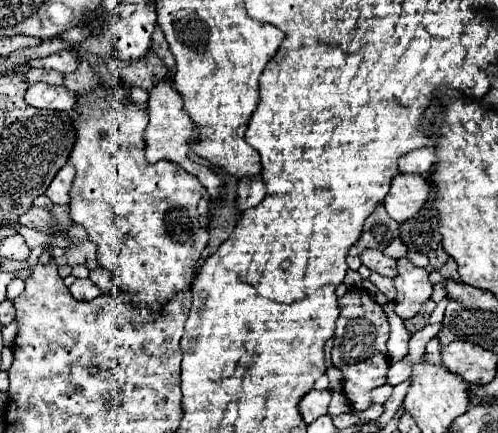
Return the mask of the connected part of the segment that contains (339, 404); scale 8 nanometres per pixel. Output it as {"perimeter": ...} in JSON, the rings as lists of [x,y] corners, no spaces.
{"perimeter":[[[342,391],[332,393],[332,403],[330,403],[330,409],[328,409],[330,417],[336,417],[336,415],[340,415],[344,411],[350,411],[350,409],[352,409],[352,405],[350,405],[348,397]]]}

